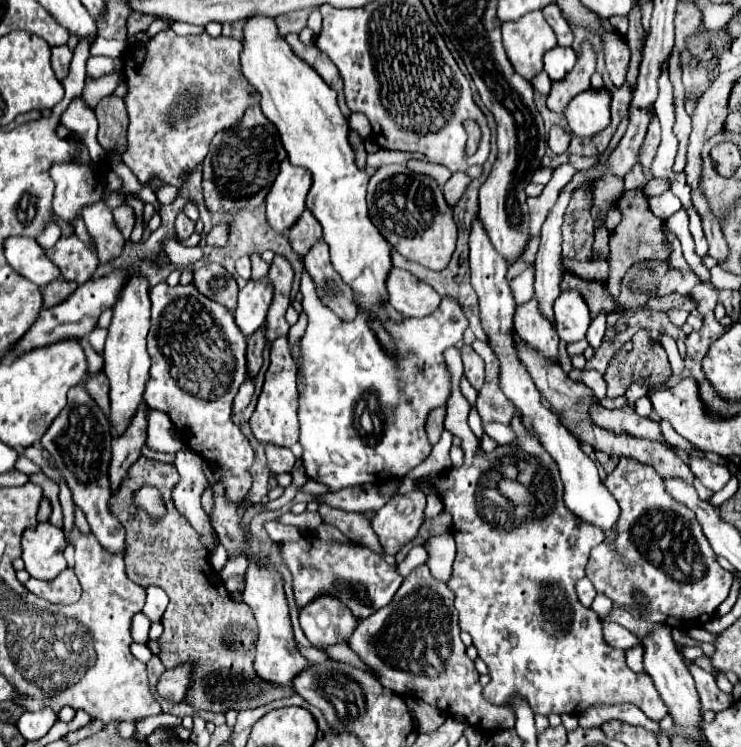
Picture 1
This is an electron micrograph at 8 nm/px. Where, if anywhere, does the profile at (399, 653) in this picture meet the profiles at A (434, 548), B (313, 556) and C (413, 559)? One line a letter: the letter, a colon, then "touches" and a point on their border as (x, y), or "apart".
A: touches (433, 575)
B: touches (385, 605)
C: touches (413, 569)

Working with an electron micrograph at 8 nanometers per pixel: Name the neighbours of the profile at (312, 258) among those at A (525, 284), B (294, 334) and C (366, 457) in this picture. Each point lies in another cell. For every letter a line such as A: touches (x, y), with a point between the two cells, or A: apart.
A: apart
B: apart
C: touches (325, 302)

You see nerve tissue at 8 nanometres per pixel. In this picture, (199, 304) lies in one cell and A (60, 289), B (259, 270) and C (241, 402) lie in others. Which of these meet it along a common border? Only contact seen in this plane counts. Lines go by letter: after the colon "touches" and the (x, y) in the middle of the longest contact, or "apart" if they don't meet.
A: apart
B: apart
C: touches (234, 397)

